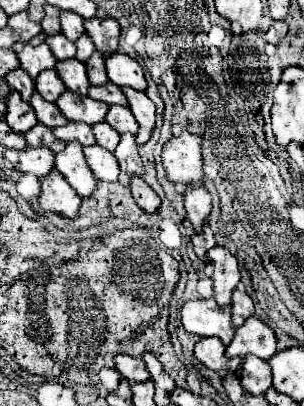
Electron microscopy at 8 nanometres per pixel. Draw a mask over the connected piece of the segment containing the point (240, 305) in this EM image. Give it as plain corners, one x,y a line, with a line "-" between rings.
239,289
233,291
231,309
233,309
233,325
235,327
241,327
245,323
245,319
249,319
255,313
251,297
245,291
239,291

